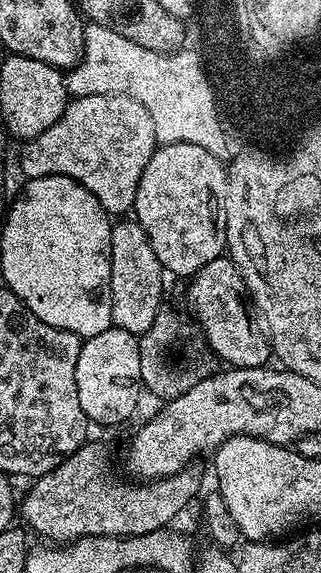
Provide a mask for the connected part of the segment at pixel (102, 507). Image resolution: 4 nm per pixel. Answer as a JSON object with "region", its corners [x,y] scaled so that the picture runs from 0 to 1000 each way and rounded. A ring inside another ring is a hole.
{"region":[[[262,773],[178,817],[109,832],[97,839],[100,853],[75,866],[75,880],[69,873],[59,881],[72,913],[165,951],[196,953],[271,935],[439,935],[523,921],[623,852],[623,831],[601,820],[558,824],[514,838],[383,845],[349,832],[333,785],[287,773]]]}

